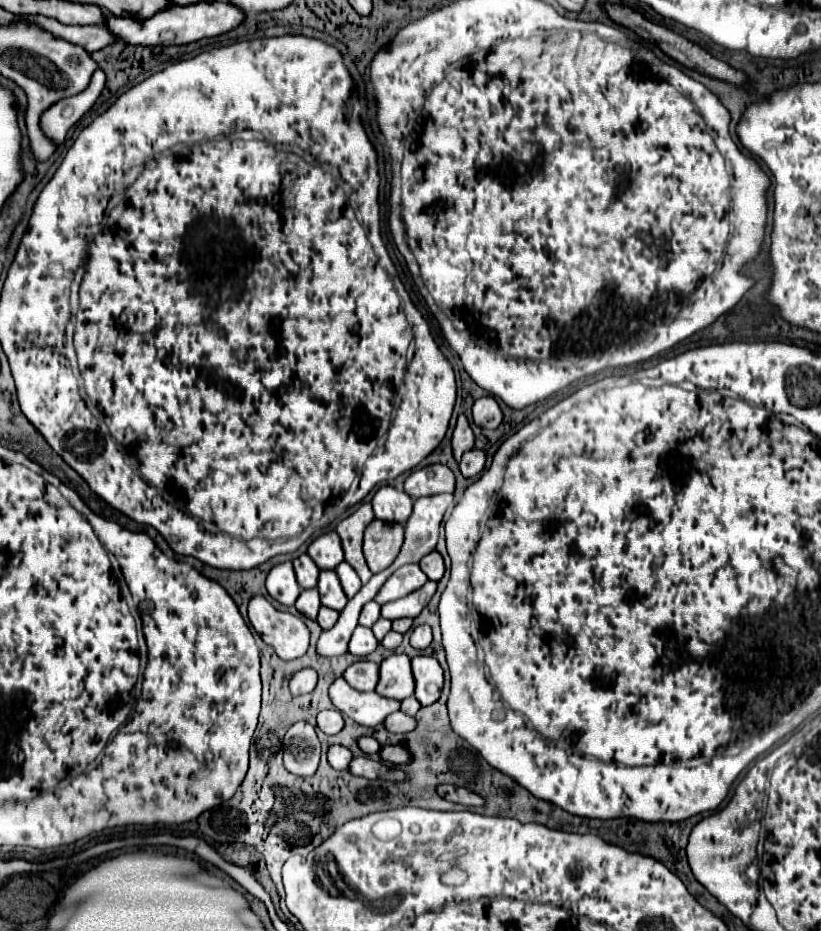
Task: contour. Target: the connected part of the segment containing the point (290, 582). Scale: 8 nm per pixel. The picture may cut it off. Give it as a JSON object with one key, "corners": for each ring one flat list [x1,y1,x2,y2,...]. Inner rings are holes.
{"corners":[[292,562,276,564,266,578,268,594,278,600,284,606,294,606,296,598,300,596,300,586,296,582,296,574,292,568]]}

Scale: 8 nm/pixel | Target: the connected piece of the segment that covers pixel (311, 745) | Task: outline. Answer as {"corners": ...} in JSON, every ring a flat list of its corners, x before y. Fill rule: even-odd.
{"corners":[[304,720,290,726,284,736,284,766,298,776,310,776,320,762,320,740,316,728]]}

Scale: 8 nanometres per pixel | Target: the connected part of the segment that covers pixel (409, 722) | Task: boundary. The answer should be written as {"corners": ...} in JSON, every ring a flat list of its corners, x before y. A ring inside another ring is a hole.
{"corners":[[394,712,384,720,384,726,388,732,410,732,416,726,416,720,412,716,406,716,404,712]]}

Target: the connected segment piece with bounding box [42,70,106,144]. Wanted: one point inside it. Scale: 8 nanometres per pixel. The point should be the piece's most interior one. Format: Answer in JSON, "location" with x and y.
{"location":[61,117]}

